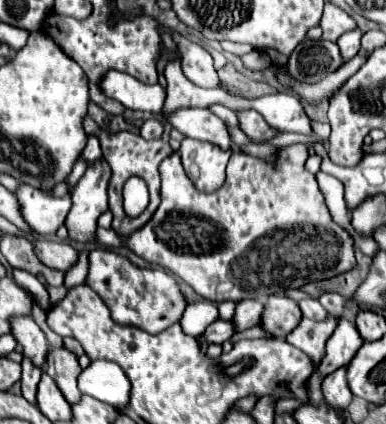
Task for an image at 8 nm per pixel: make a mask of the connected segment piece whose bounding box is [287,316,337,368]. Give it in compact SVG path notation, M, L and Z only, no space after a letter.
M331 316L329 320L325 320L325 324L317 324L309 318L303 318L299 326L287 334L287 342L299 348L301 352L305 352L311 358L313 368L317 368L325 356L325 342L333 334L335 326L337 320Z

